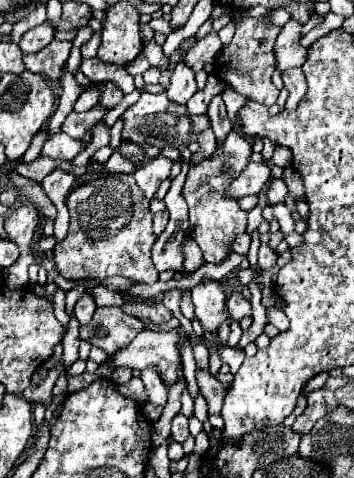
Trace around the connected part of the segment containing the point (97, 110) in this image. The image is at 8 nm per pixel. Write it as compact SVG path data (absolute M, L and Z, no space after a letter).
M96 105L94 109L86 111L86 113L76 113L76 111L72 111L72 113L66 117L66 121L62 123L62 131L80 141L80 137L86 133L86 129L92 129L92 125L98 123L104 115L106 115L106 109L104 109L102 105Z

